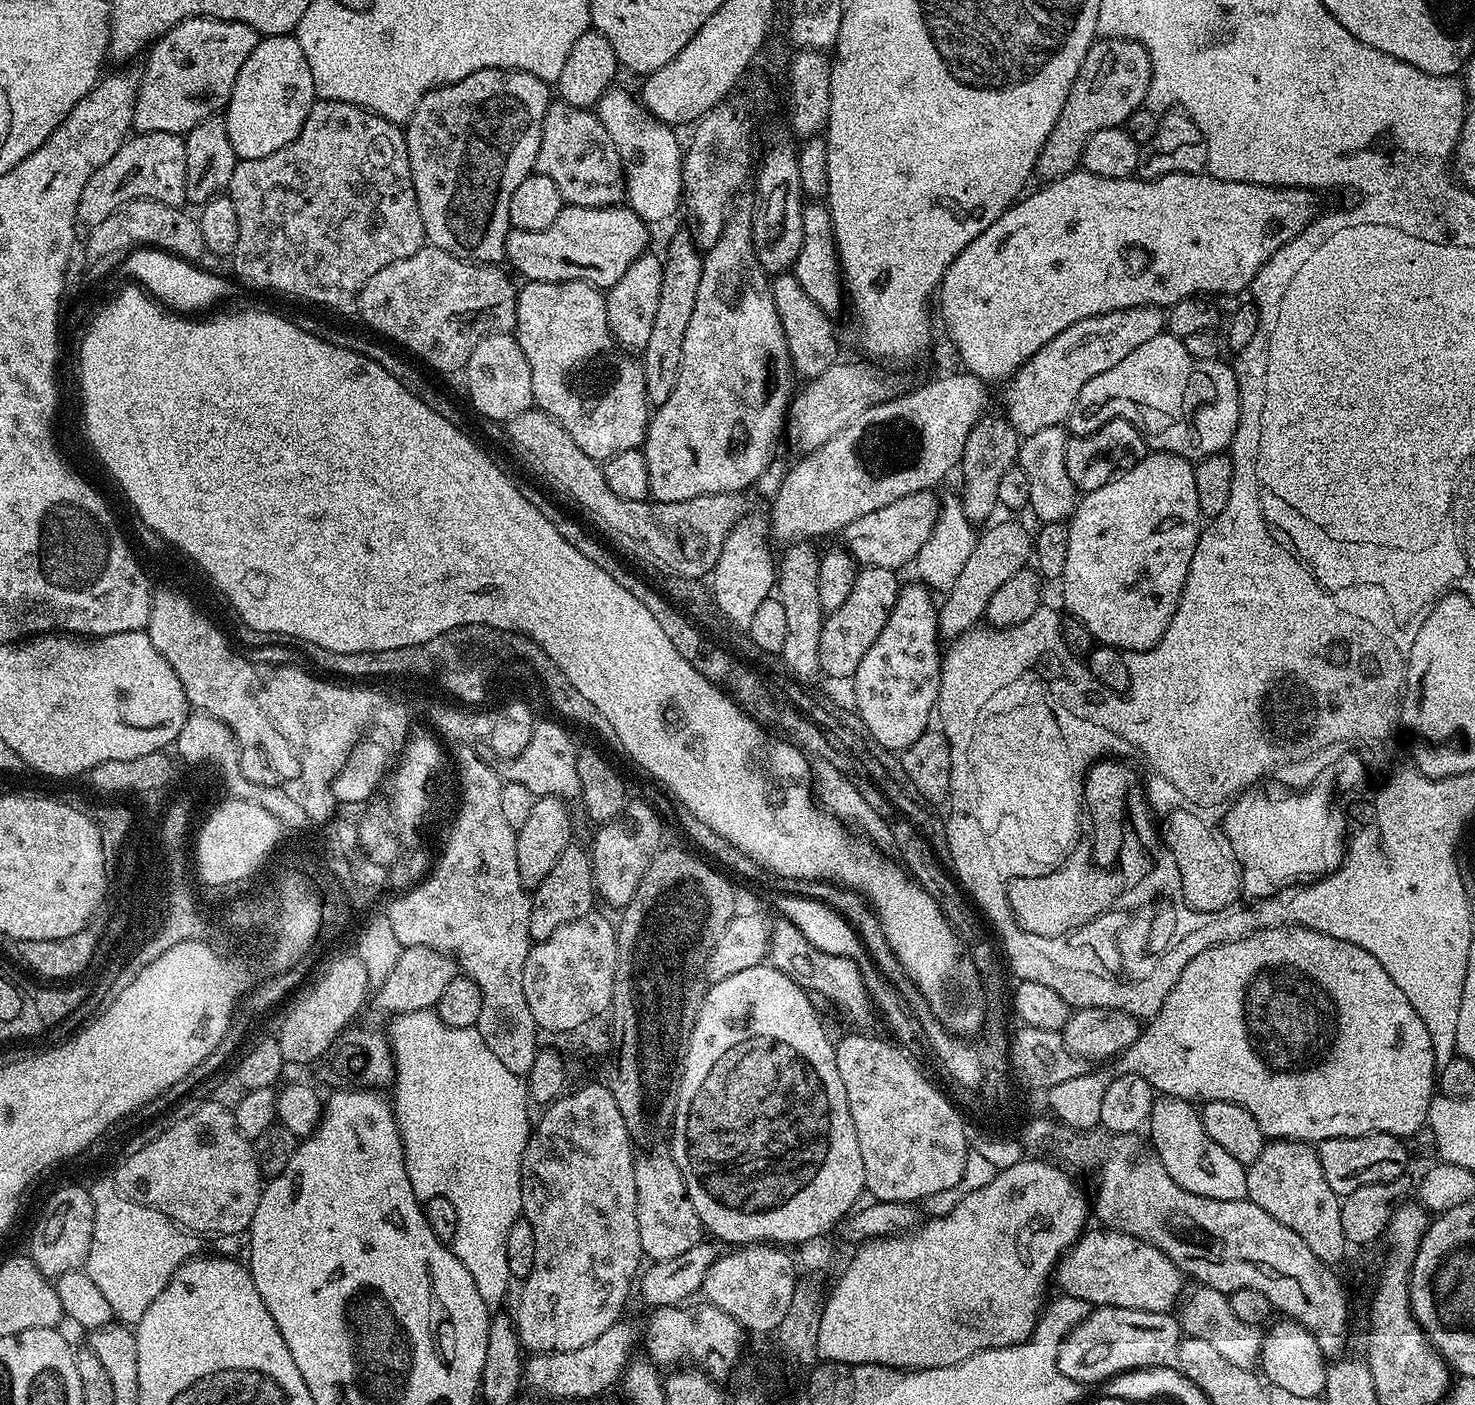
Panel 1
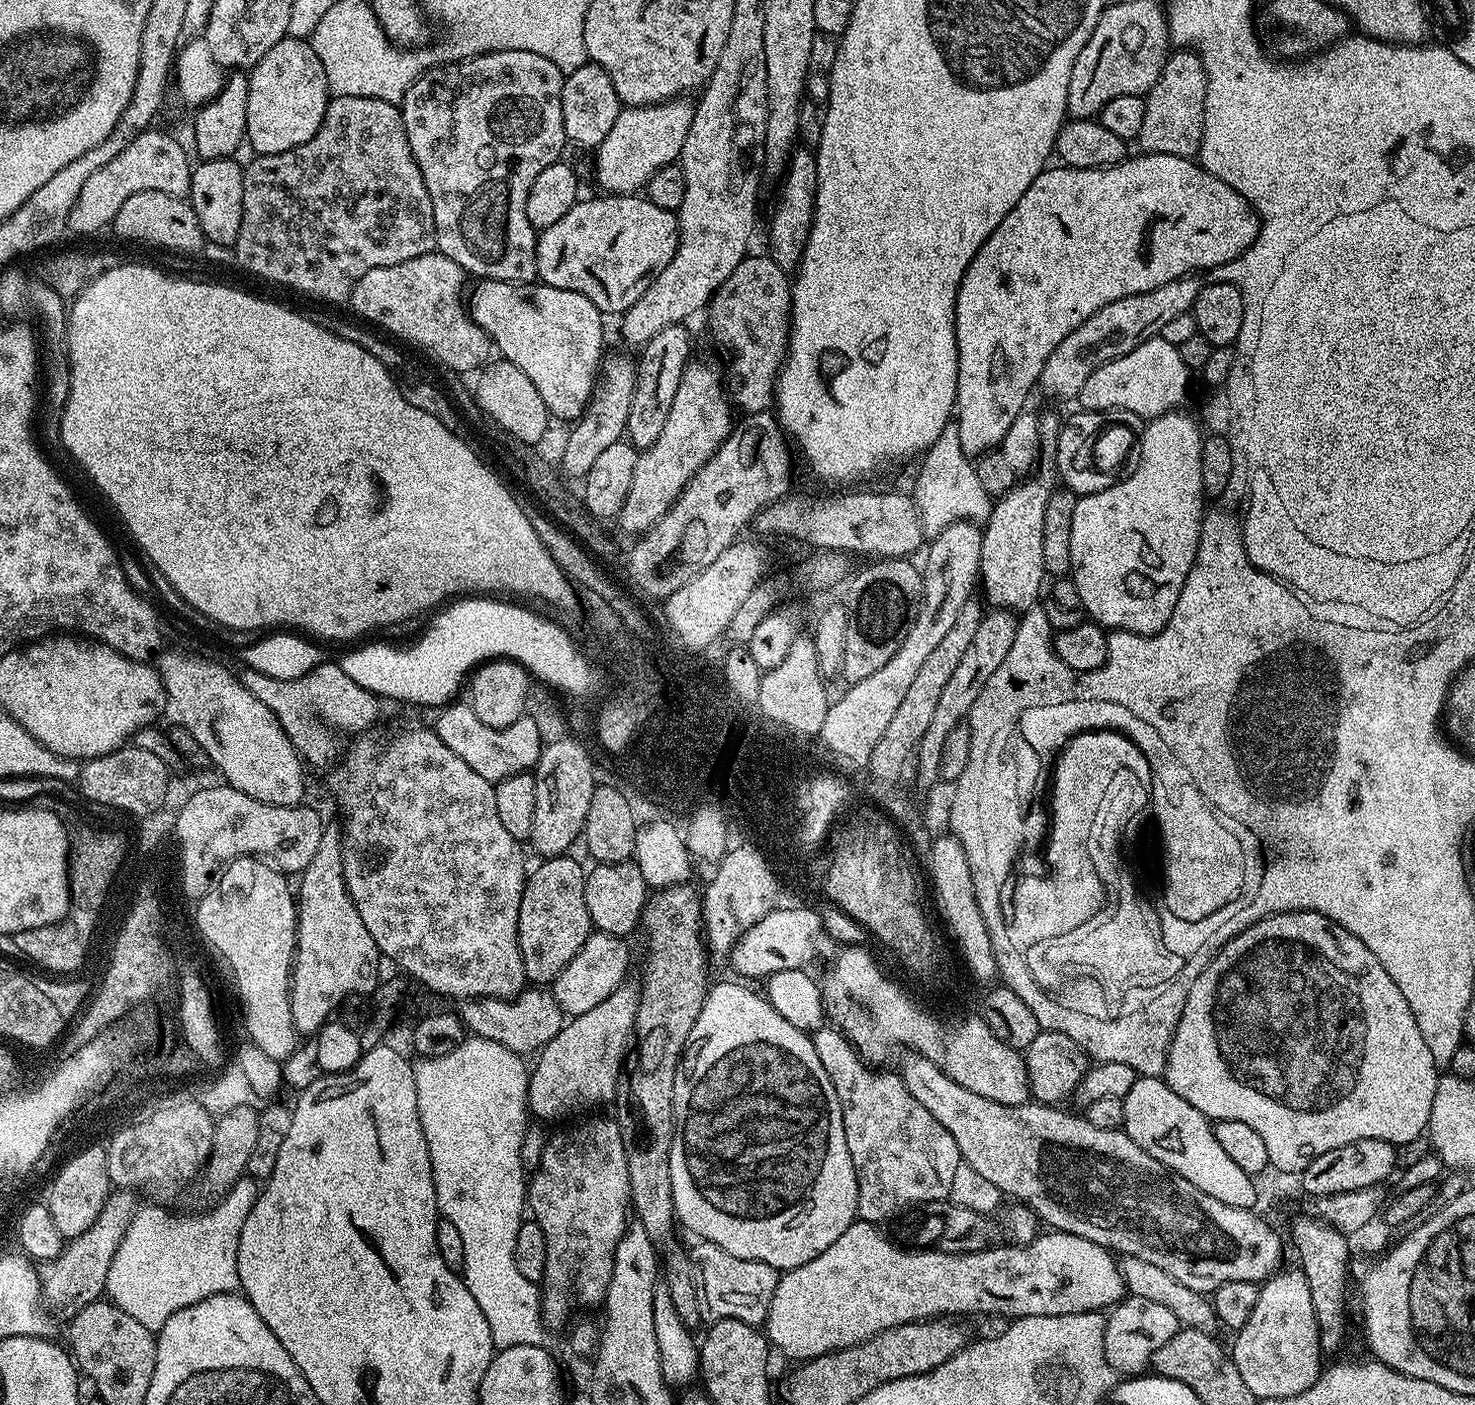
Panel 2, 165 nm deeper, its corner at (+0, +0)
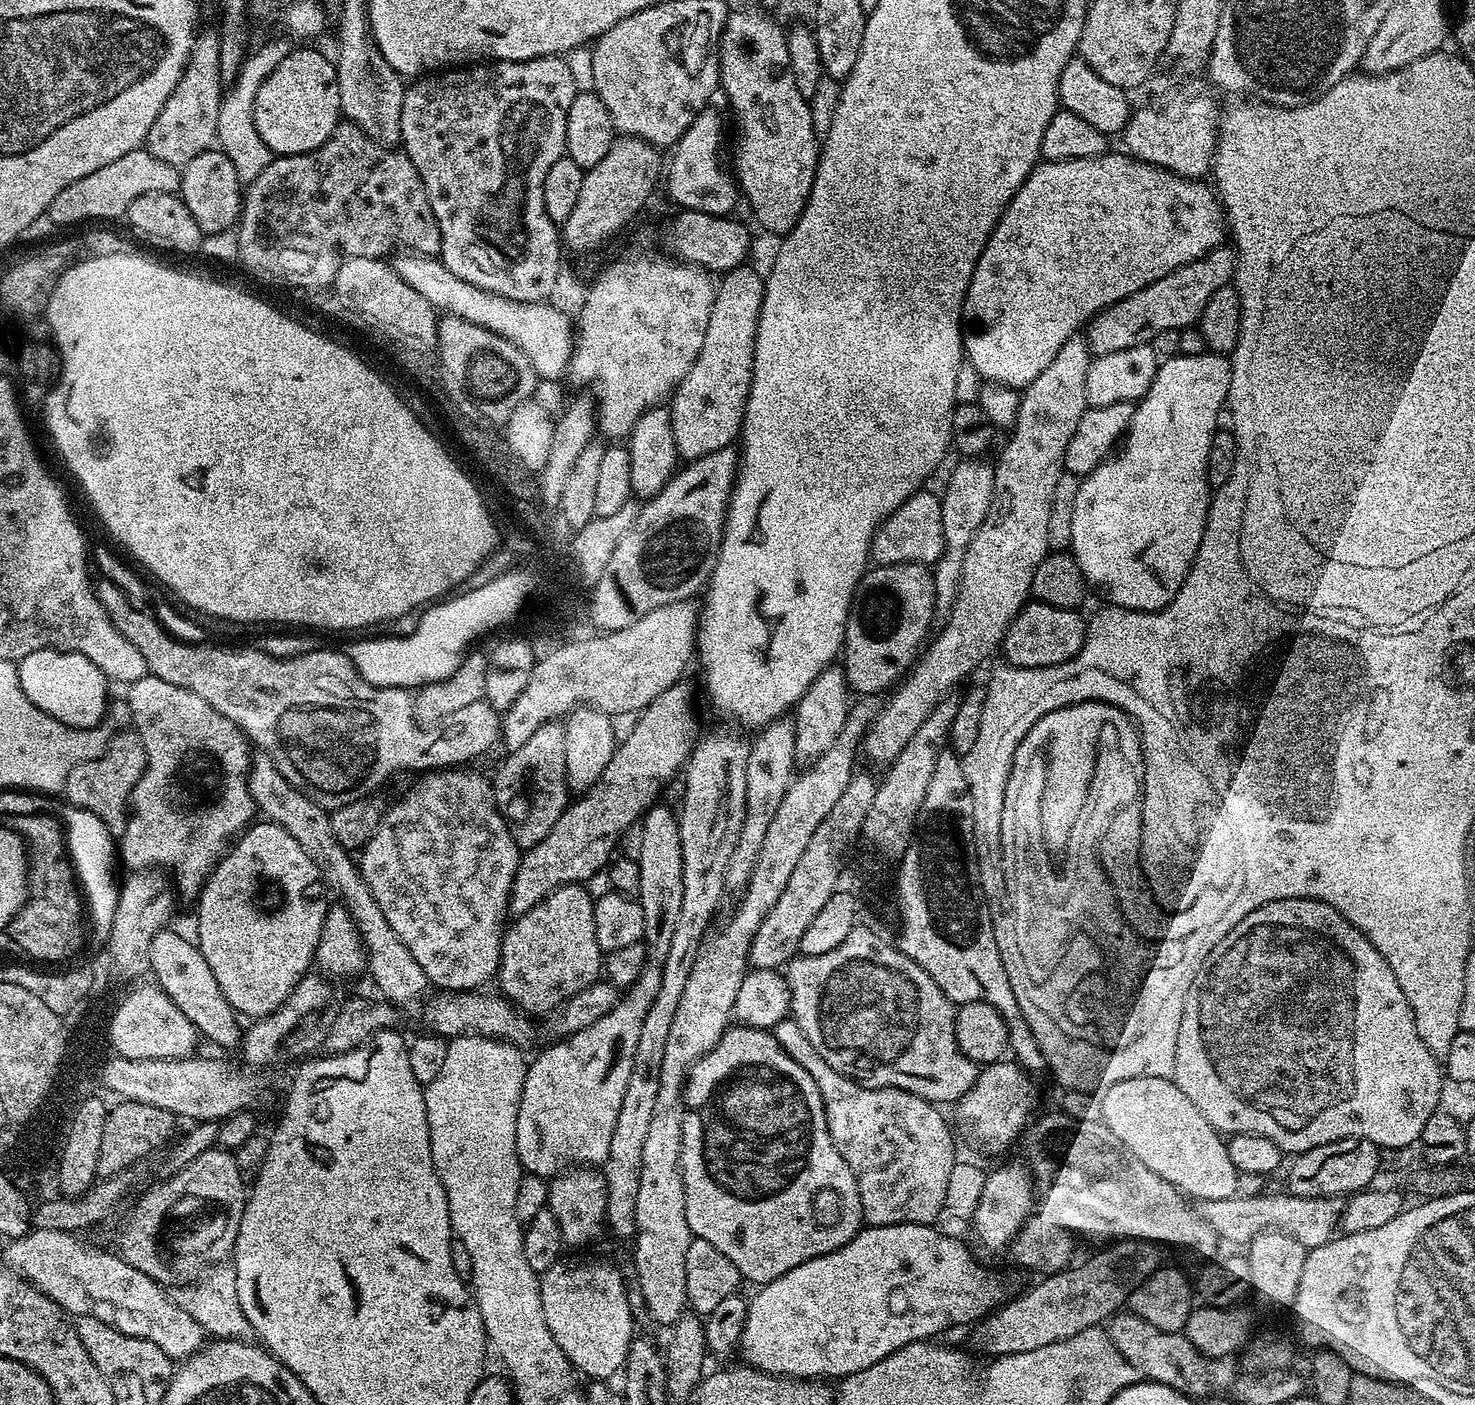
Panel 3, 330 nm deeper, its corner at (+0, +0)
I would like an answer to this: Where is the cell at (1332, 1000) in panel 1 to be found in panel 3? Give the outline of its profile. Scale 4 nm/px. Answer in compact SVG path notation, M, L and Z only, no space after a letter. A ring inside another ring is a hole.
M1306 898L1279 900L1263 904L1258 910L1246 914L1246 918L1242 918L1242 922L1238 922L1238 926L1229 928L1211 945L1209 954L1204 959L1204 965L1198 970L1196 976L1187 981L1184 992L1182 1026L1178 1026L1174 1074L1171 1079L1178 1086L1178 1090L1182 1090L1182 1094L1186 1094L1186 1098L1190 1098L1190 1102L1194 1102L1194 1106L1198 1106L1198 1110L1202 1110L1202 1118L1206 1118L1206 1122L1210 1122L1210 1126L1214 1126L1216 1131L1221 1134L1235 1134L1237 1132L1258 1134L1262 1138L1270 1138L1270 1142L1278 1145L1281 1153L1284 1154L1288 1154L1288 1152L1299 1154L1306 1150L1314 1150L1314 1146L1326 1146L1330 1142L1338 1142L1342 1138L1354 1138L1355 1136L1360 1140L1374 1142L1380 1148L1412 1146L1419 1141L1422 1126L1426 1126L1426 1118L1430 1118L1430 1114L1434 1114L1440 1108L1440 1089L1442 1087L1440 1076L1442 1080L1442 1068L1438 1063L1438 1057L1426 1046L1426 1042L1422 1042L1422 1038L1418 1038L1418 1026L1414 1026L1414 1014L1410 1010L1410 1002L1406 1002L1406 994L1402 994L1402 986L1398 986L1398 978L1394 978L1394 970L1390 970L1386 958L1382 958L1382 954L1378 954L1376 947L1345 916L1338 914L1338 910L1334 910L1329 904L1321 900L1307 900Z

